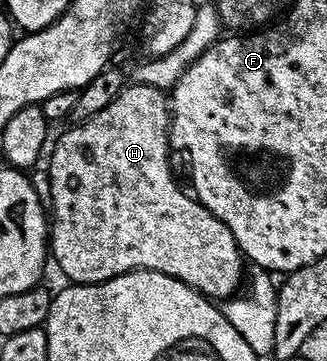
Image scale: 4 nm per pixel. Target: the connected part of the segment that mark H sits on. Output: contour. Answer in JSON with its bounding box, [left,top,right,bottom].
[47,83,243,301]

